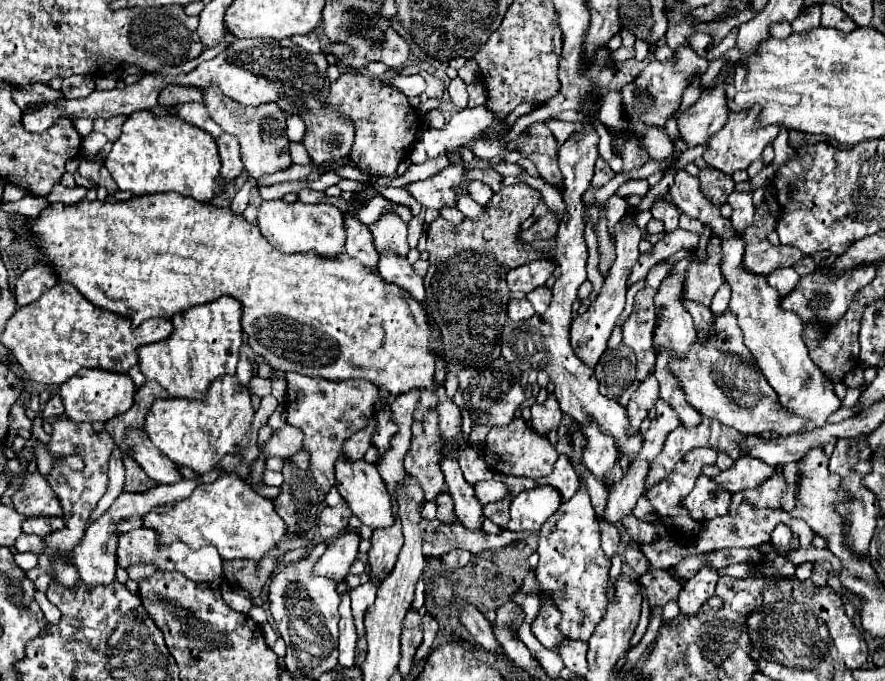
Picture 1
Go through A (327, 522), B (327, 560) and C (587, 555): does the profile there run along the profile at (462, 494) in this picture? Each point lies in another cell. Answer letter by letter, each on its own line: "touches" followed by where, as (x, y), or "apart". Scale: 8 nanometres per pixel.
A: apart
B: apart
C: apart

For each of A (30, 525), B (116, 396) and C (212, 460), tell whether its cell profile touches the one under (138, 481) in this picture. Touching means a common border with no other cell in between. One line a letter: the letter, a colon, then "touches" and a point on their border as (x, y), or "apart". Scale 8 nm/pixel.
A: apart
B: apart
C: apart

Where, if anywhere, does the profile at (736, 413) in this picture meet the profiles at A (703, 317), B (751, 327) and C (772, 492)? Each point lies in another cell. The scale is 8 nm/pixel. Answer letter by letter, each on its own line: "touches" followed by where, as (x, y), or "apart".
A: touches (715, 334)
B: touches (763, 373)
C: apart

